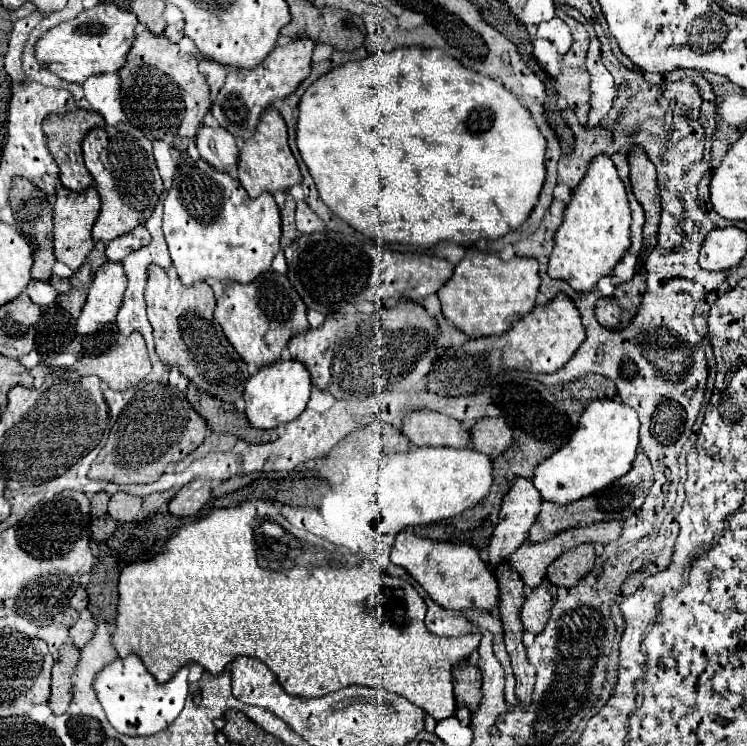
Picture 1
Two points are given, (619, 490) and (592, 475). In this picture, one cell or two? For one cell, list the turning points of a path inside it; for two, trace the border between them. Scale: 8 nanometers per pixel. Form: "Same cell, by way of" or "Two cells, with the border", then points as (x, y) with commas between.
Two cells, with the border (566, 505), (576, 502), (578, 499), (586, 498), (588, 495), (593, 495), (595, 492), (606, 488), (616, 479), (626, 475), (630, 471), (637, 455)

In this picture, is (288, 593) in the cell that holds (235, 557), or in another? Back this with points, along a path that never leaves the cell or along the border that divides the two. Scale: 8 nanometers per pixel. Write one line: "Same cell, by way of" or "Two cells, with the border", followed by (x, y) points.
Same cell, by way of (268, 575)

